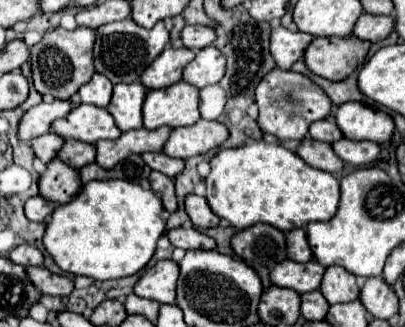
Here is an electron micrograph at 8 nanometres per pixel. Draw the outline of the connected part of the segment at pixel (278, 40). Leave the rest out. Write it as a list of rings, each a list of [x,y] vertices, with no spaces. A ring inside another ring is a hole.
[[[276,26],[272,30],[272,38],[270,38],[270,52],[272,52],[276,64],[280,68],[290,70],[292,64],[304,56],[312,38],[314,36],[308,36],[302,32],[292,32],[284,26]]]

